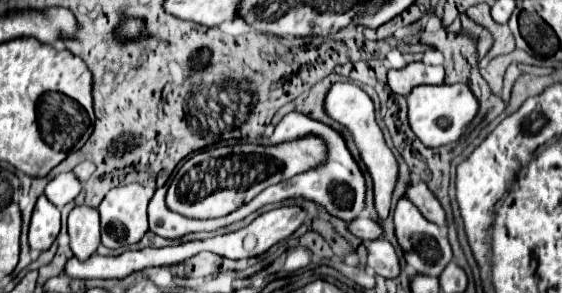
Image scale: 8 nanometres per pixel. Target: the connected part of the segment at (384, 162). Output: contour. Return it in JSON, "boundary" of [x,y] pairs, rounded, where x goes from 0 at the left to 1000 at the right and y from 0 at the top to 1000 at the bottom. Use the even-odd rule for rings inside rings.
{"boundary":[[[594,283],[580,324],[577,365],[580,365],[580,386],[594,413],[609,420],[630,461],[630,481],[644,522],[644,549],[651,556],[651,570],[665,611],[665,686],[669,686],[673,734],[676,734],[676,747],[687,747],[694,727],[694,706],[698,706],[698,659],[708,625],[708,549],[705,549],[701,522],[690,509],[690,495],[683,481],[683,454],[669,420],[669,379],[665,379],[662,338],[655,331],[655,317],[648,317],[630,283]]]}

